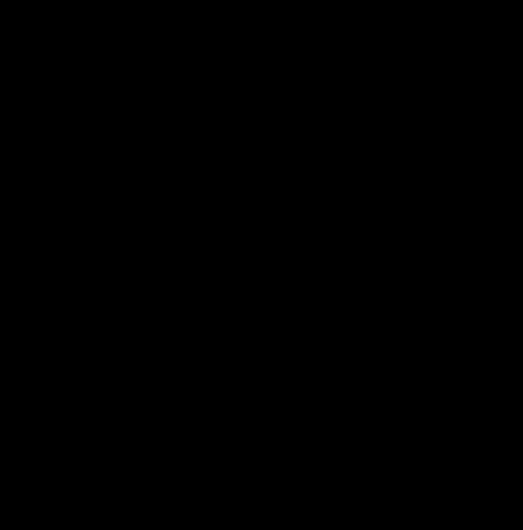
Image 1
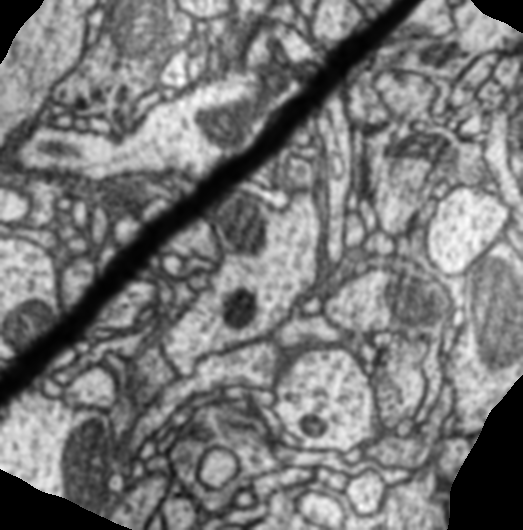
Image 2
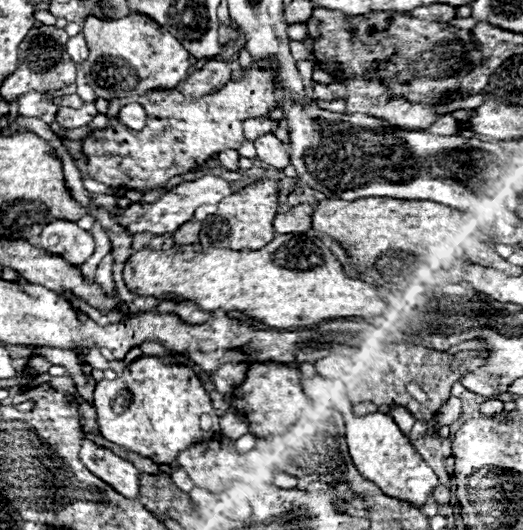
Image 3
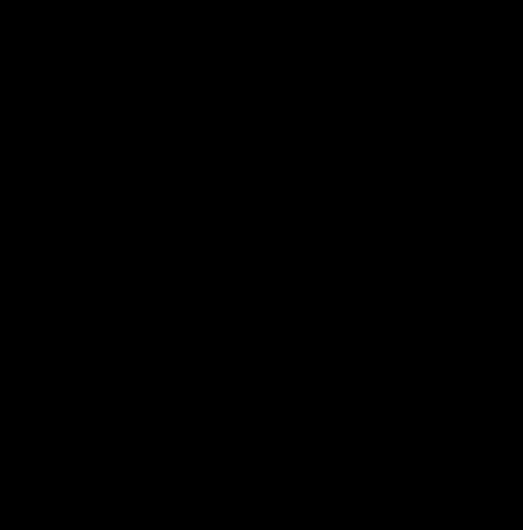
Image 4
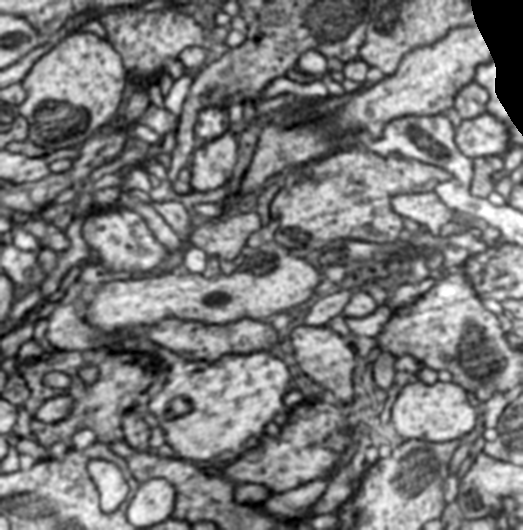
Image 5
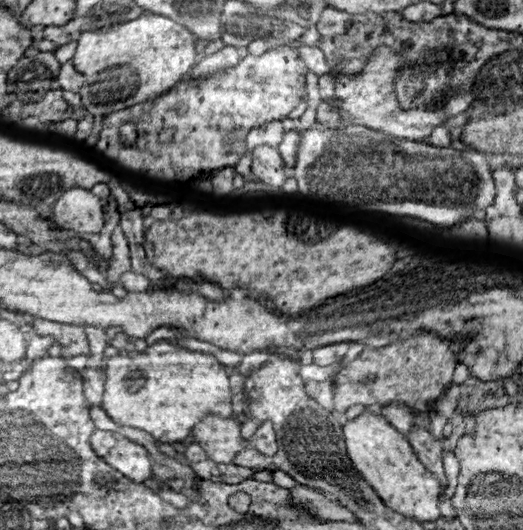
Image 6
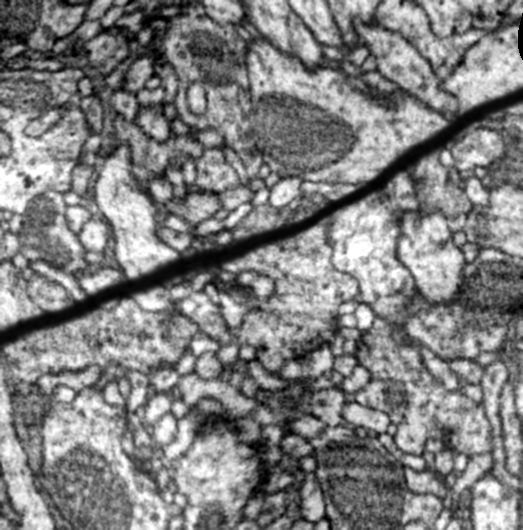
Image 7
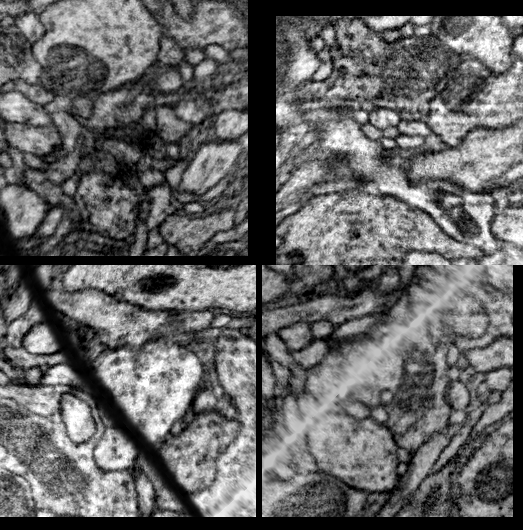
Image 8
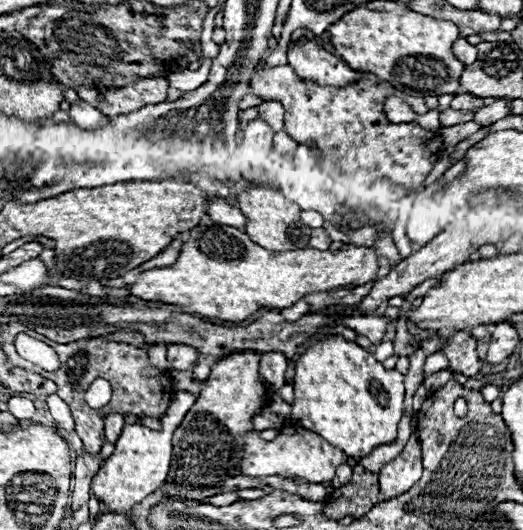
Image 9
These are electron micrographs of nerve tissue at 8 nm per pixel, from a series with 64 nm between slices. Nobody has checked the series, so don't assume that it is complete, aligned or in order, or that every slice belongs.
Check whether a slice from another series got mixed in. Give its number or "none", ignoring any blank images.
7

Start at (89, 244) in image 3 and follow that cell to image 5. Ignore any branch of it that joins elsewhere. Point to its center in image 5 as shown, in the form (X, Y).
(24, 268)

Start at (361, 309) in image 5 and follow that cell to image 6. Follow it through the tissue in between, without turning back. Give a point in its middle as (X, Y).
(325, 356)

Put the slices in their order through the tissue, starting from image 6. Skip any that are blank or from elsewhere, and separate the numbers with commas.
6, 3, 9, 2, 8, 5

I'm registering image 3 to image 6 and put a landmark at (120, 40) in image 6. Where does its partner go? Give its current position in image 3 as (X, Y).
(121, 35)

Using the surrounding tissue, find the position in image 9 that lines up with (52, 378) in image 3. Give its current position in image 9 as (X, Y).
(444, 372)

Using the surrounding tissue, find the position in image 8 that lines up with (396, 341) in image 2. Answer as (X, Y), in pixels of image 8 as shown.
(231, 429)

